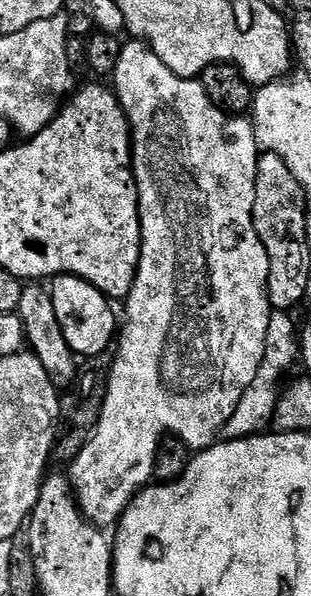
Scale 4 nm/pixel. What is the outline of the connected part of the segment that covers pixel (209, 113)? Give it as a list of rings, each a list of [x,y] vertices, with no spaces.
[[[132,38],[129,41],[129,44],[127,41],[120,49],[118,66],[114,73],[114,81],[116,80],[114,91],[124,108],[128,124],[132,128],[132,173],[136,179],[138,206],[140,207],[140,265],[132,293],[126,301],[128,321],[125,324],[123,321],[122,331],[118,336],[118,347],[115,349],[112,366],[108,373],[108,393],[102,406],[102,418],[90,442],[86,442],[84,449],[70,464],[72,491],[76,504],[80,507],[80,513],[101,530],[108,530],[108,527],[111,529],[119,525],[120,518],[130,506],[130,502],[139,494],[141,488],[153,479],[156,471],[156,455],[160,449],[160,442],[165,437],[171,434],[175,439],[184,443],[189,450],[203,450],[217,443],[230,414],[234,414],[234,406],[242,402],[242,394],[246,394],[246,386],[254,382],[254,378],[258,375],[258,366],[262,366],[262,354],[266,354],[266,330],[270,326],[270,318],[274,311],[268,300],[267,267],[260,265],[259,268],[258,265],[248,261],[248,259],[259,261],[262,256],[260,239],[252,217],[256,171],[262,152],[257,145],[256,132],[252,128],[251,119],[240,114],[223,112],[208,97],[208,91],[199,79],[187,80],[174,74],[174,70],[170,70],[170,66],[166,66],[166,62],[162,62],[162,58],[158,58],[158,54],[154,54],[154,50],[149,48],[143,40]]]

